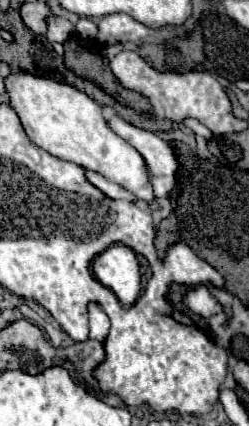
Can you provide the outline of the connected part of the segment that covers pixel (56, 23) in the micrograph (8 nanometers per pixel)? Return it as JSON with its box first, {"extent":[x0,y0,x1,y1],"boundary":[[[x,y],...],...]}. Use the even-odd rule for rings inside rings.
{"extent":[45,16,75,42],"boundary":[[[49,16],[45,22],[47,22],[49,42],[65,42],[75,32],[75,26],[61,16]]]}

